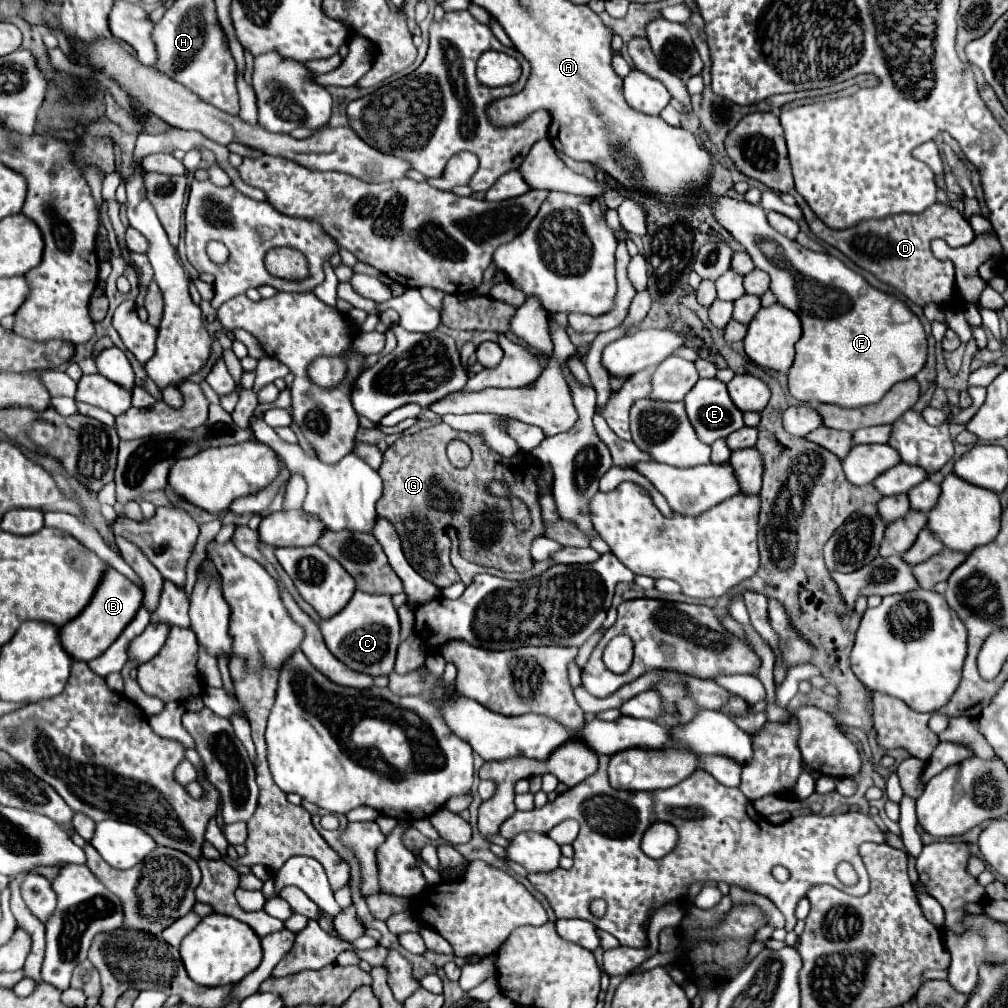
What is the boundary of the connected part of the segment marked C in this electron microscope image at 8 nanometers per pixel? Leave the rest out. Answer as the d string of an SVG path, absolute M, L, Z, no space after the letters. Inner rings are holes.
M355 591L343 611L329 619L321 619L321 633L327 649L349 669L375 675L389 675L395 665L399 645L399 615L391 595L371 595Z

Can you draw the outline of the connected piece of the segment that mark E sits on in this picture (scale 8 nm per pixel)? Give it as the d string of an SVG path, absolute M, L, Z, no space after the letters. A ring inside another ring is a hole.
M699 379L685 397L685 409L699 439L707 445L745 425L743 413L735 407L727 385L719 379Z

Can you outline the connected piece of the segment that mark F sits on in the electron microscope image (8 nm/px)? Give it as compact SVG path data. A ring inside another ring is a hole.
M711 195L707 207L719 225L749 251L755 267L771 275L777 303L793 309L803 323L803 335L795 345L797 355L789 369L789 393L795 399L803 403L843 399L835 405L863 407L881 401L895 383L915 377L925 367L927 335L923 325L915 315L907 323L897 323L891 315L893 295L871 287L837 257L809 251L771 229L759 205Z

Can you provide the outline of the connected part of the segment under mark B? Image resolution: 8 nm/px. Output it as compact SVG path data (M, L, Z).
M107 569L89 607L83 609L81 615L77 615L73 621L63 625L59 637L63 637L63 645L67 645L67 649L71 649L71 653L75 653L75 659L91 661L97 655L101 655L121 635L121 631L131 623L131 619L139 611L141 603L143 603L141 587L137 583L129 581L127 577L123 577L119 571Z

